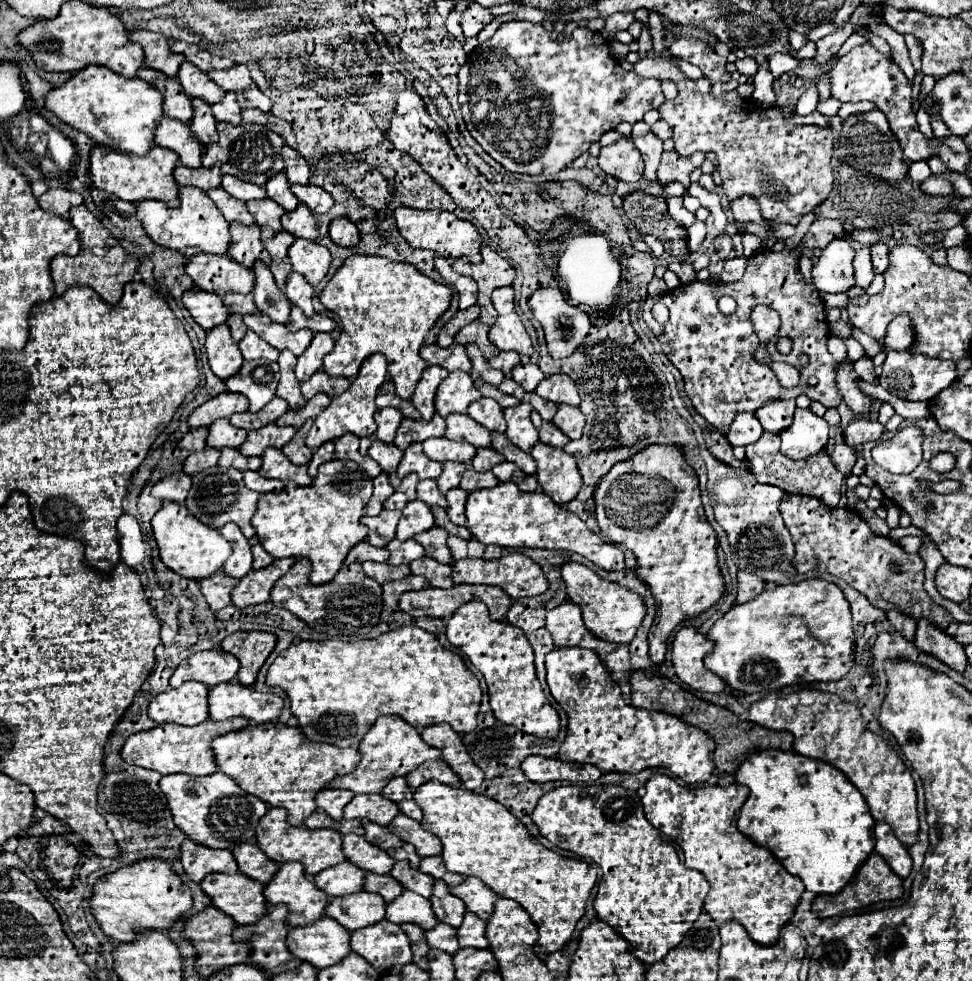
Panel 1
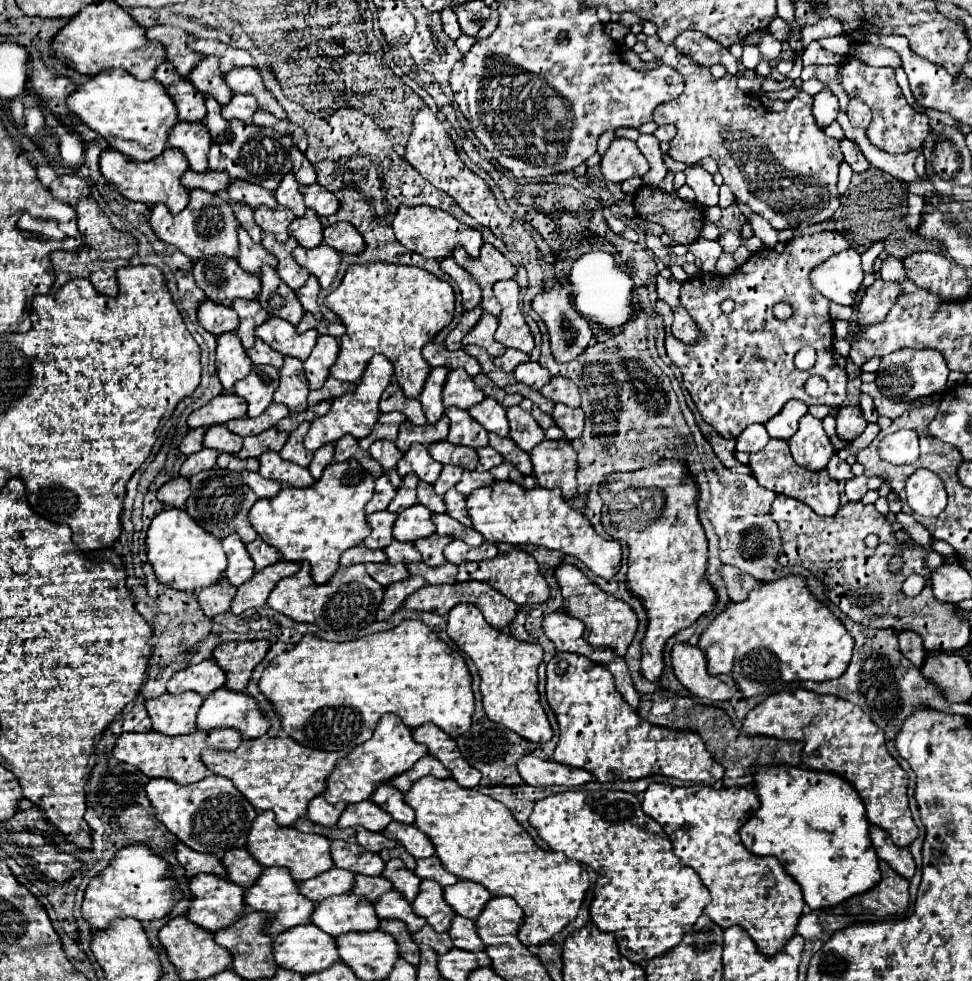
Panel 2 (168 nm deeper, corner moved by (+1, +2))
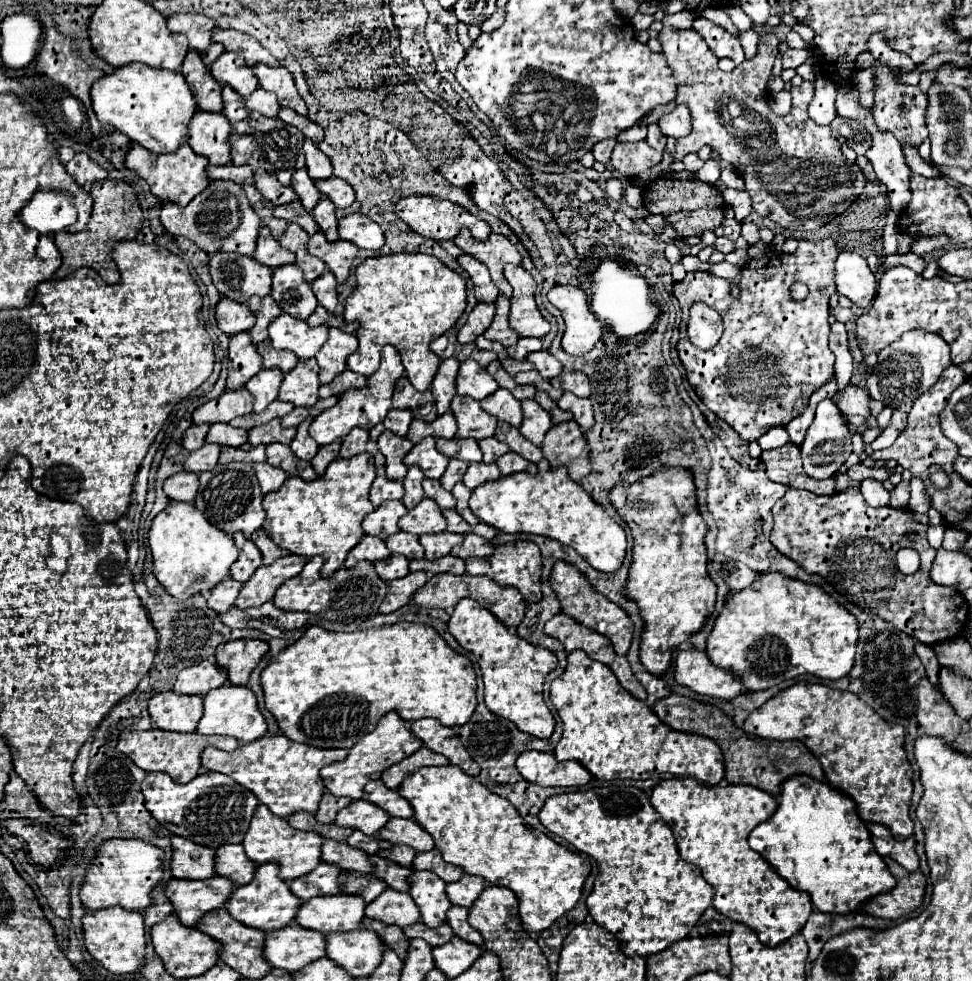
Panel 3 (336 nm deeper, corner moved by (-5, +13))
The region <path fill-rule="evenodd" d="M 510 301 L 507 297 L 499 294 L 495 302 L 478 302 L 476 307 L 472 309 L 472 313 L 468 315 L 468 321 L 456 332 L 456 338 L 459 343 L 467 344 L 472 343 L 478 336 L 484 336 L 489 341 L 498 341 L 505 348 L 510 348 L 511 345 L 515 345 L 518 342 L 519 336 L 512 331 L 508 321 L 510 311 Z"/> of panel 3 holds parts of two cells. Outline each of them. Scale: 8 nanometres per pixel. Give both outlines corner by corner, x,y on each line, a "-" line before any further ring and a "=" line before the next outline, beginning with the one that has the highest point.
499,294
499,297
495,301
495,307
493,322
490,323
487,331
482,333
482,336
489,341
498,341
505,348
510,348
519,339
519,336
510,328
508,321
511,307
510,301
507,297
=
478,302
468,315
468,321
456,332
456,338
459,343
472,343
478,336
487,331
490,323
493,322
496,307
495,302

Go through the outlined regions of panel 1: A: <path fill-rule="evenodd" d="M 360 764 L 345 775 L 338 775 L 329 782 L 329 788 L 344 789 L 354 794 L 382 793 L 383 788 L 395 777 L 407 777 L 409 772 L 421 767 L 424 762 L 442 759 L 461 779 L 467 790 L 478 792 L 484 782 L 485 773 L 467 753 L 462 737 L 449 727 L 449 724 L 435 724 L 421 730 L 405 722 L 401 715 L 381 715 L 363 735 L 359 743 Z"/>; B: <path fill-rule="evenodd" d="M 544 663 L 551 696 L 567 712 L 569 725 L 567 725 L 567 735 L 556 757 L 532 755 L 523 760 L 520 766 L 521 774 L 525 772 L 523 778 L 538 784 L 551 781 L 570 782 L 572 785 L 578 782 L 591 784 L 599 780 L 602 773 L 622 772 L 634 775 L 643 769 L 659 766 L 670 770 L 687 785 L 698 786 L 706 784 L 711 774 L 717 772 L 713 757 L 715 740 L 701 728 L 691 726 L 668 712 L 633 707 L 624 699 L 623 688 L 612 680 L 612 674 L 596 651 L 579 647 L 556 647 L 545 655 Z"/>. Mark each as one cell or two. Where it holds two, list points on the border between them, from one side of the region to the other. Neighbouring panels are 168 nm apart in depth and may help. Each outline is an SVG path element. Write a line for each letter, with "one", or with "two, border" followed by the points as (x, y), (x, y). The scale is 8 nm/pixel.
A: two, border (420, 730), (420, 736), (427, 743), (436, 747), (440, 751), (442, 758)
B: two, border (555, 757), (564, 761), (593, 763), (602, 772)

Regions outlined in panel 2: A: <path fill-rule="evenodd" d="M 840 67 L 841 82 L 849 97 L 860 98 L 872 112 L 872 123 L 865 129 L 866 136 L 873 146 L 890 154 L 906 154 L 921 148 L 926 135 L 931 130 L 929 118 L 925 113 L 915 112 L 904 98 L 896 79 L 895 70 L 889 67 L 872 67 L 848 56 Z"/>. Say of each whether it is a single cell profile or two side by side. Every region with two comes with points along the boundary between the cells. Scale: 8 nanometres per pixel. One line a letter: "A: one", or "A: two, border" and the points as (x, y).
A: one

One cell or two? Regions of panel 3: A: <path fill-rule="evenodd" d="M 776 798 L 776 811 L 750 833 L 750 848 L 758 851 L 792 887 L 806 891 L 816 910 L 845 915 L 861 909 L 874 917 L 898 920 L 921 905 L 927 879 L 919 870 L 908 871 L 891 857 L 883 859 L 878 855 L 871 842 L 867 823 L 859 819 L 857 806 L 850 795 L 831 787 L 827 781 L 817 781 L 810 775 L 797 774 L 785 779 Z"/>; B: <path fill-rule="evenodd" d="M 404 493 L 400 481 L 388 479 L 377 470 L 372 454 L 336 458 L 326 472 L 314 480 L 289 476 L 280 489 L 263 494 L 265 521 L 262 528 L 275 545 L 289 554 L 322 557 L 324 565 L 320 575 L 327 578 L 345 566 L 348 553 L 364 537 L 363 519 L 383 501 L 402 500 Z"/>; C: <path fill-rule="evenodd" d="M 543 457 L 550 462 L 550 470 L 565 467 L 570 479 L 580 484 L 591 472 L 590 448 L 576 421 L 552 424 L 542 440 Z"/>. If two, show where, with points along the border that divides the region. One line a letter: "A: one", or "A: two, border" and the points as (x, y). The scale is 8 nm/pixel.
A: two, border (886, 859), (886, 866), (895, 881), (893, 886), (888, 890), (871, 896), (860, 908)
B: two, border (378, 471), (368, 494), (371, 503), (375, 507)
C: one

